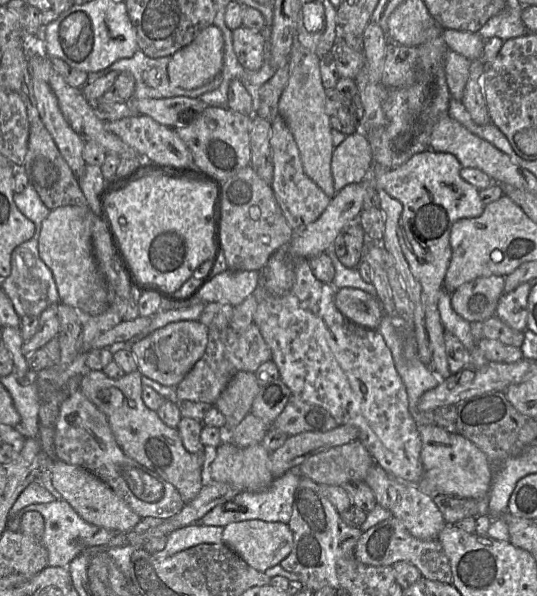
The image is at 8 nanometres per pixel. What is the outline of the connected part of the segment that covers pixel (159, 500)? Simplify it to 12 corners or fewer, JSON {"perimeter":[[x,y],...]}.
{"perimeter":[[81,389],[61,403],[57,459],[93,473],[141,518],[185,506],[124,453]]}

